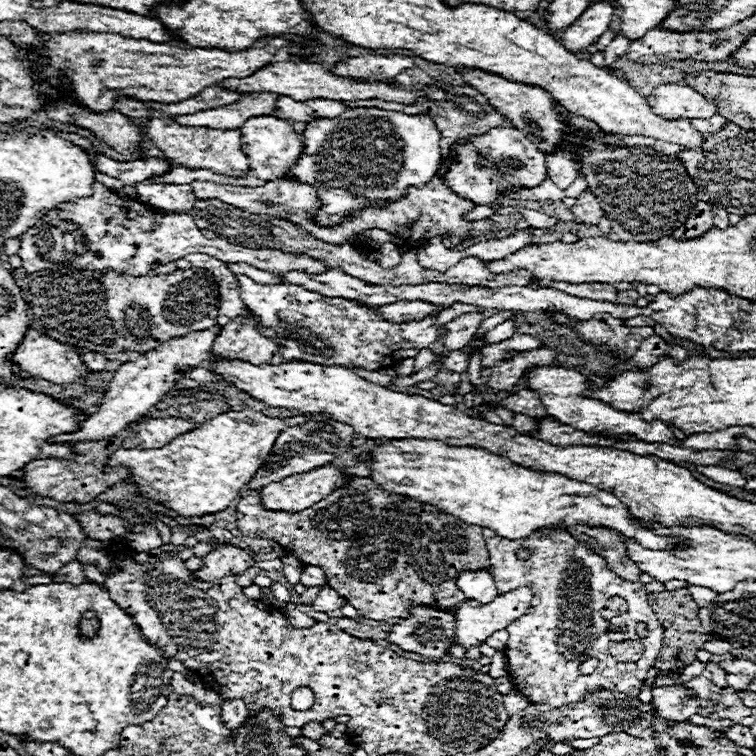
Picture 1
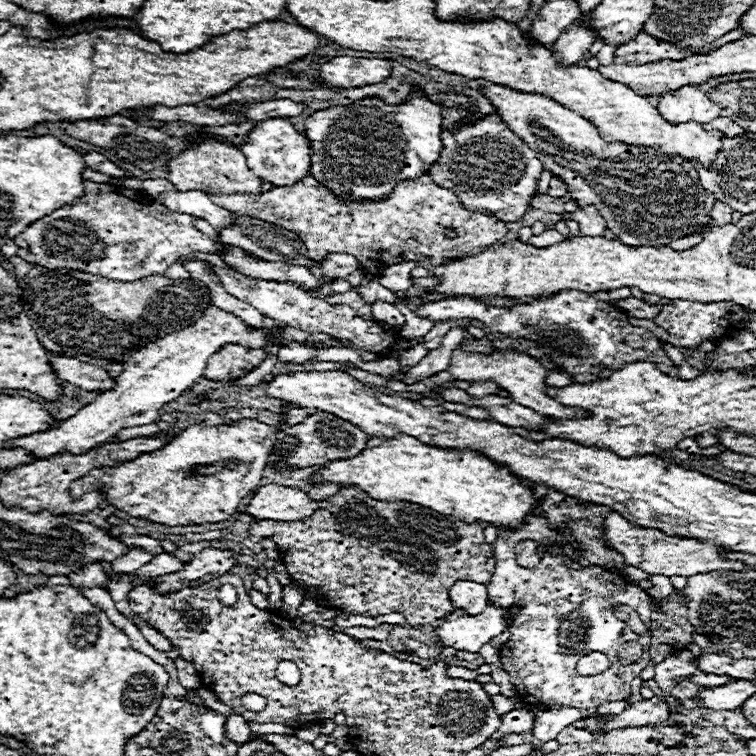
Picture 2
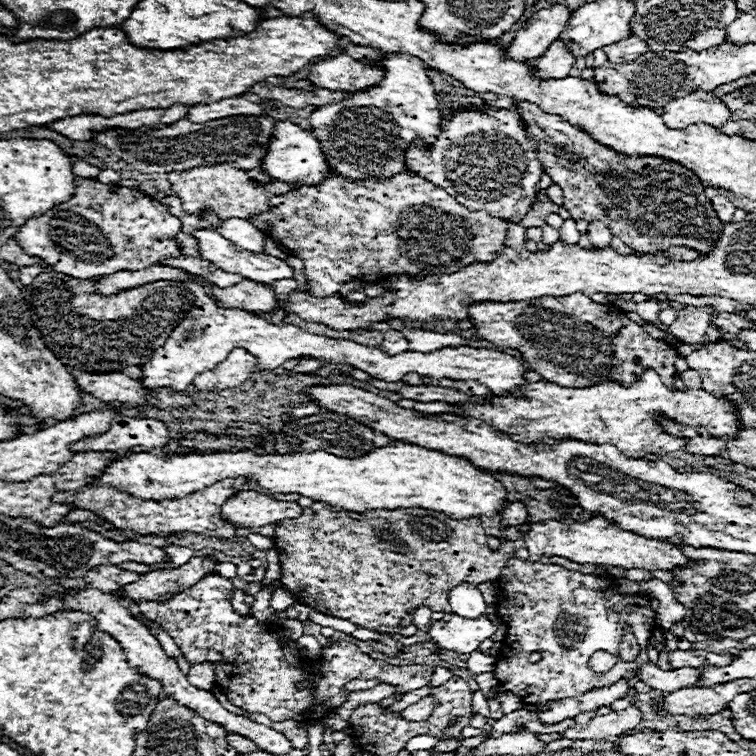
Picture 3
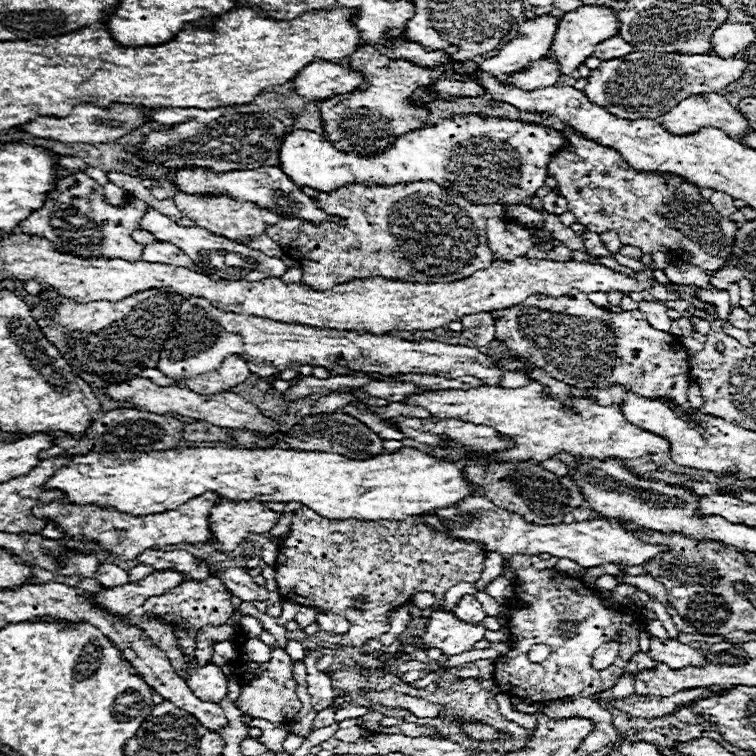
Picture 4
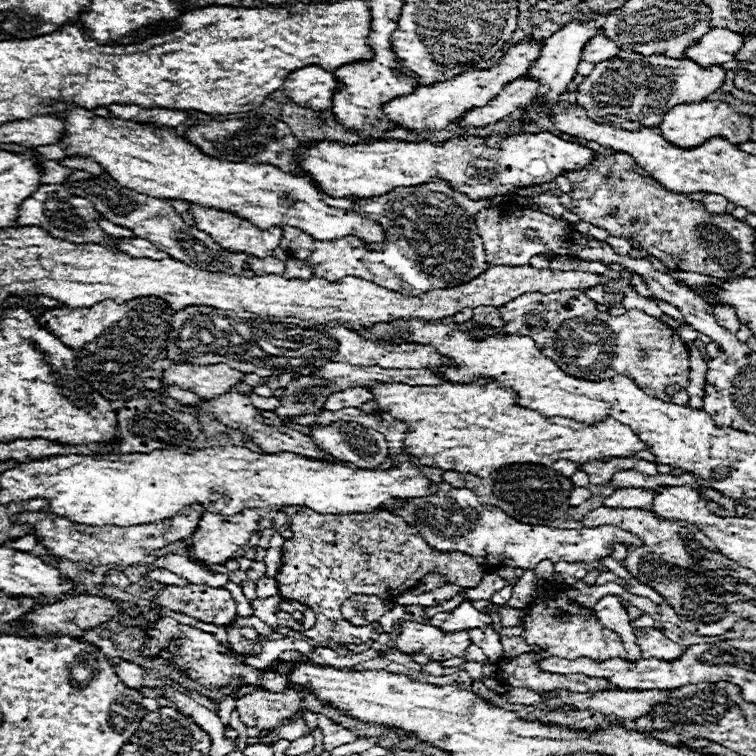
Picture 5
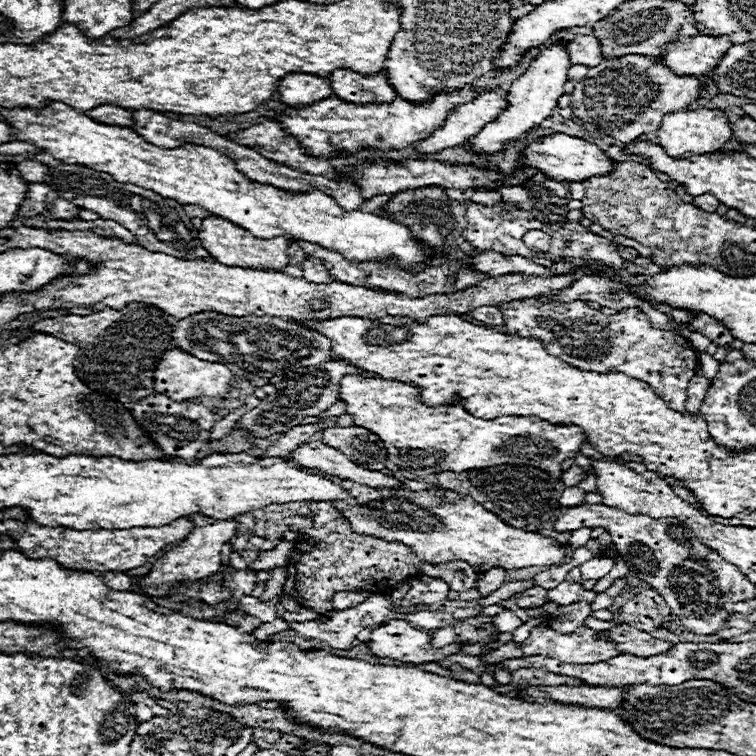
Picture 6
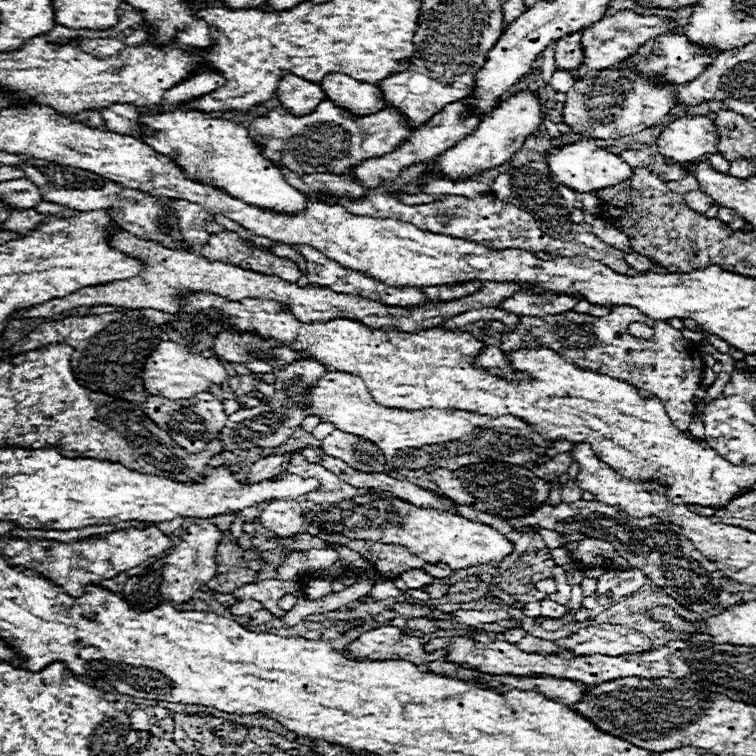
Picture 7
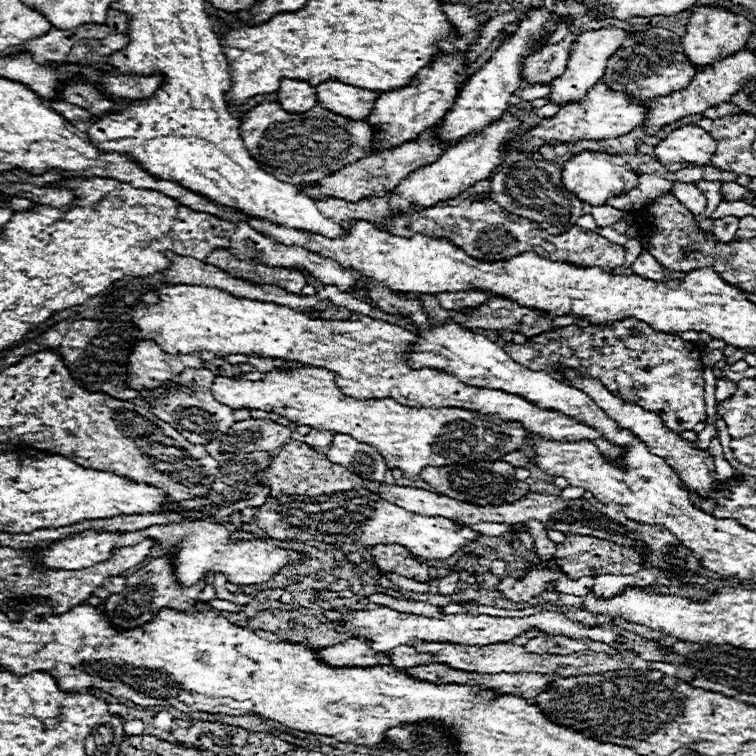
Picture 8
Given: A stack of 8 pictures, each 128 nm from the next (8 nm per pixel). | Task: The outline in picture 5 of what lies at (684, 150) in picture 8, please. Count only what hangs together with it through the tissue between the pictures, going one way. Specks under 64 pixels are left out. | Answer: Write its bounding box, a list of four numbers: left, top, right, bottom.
[660,100,752,148]

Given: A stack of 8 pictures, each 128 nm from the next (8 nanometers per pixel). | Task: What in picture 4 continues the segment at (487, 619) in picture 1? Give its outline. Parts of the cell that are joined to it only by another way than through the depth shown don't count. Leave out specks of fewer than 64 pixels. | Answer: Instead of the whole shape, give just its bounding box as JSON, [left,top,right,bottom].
[422,612,486,656]

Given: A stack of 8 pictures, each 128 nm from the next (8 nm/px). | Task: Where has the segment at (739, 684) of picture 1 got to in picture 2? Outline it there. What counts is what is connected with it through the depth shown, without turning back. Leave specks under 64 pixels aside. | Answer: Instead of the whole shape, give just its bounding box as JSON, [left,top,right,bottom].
[688,674,734,686]

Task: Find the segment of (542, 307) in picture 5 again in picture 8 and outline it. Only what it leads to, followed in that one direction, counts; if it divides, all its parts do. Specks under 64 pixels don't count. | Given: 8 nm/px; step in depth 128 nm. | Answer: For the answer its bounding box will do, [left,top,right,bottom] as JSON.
[504,318,706,432]

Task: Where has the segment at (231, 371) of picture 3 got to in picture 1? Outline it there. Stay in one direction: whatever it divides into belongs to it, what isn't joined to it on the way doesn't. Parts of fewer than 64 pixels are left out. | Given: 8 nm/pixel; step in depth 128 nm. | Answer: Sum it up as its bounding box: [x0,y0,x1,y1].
[212,316,278,364]

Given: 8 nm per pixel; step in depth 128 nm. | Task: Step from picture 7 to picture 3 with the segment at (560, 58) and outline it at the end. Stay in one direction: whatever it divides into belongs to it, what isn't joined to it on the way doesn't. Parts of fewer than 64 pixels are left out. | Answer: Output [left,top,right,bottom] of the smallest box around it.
[604,36,650,62]

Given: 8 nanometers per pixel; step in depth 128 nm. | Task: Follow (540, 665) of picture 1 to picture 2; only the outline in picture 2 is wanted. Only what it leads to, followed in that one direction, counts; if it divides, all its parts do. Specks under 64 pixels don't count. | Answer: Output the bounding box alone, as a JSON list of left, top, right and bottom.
[488,516,652,708]

